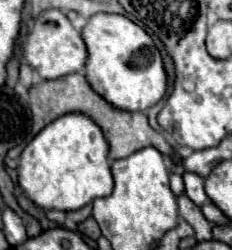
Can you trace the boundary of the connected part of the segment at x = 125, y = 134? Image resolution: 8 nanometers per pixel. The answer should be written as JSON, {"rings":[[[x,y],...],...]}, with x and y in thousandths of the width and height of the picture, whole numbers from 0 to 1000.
{"rings":[[[293,296],[276,312],[241,320],[190,320],[164,344],[129,352],[129,440],[138,440],[138,536],[164,536],[190,504],[207,504],[224,480],[284,448],[362,448],[379,456],[457,536],[466,576],[474,576],[474,632],[543,632],[629,584],[664,584],[690,600],[690,616],[733,624],[750,648],[784,648],[784,624],[767,616],[759,592],[724,576],[724,560],[672,528],[647,496],[621,448],[552,448],[552,440],[500,440],[474,408],[448,408],[431,376],[414,376],[388,344],[379,320],[353,296]]]}

